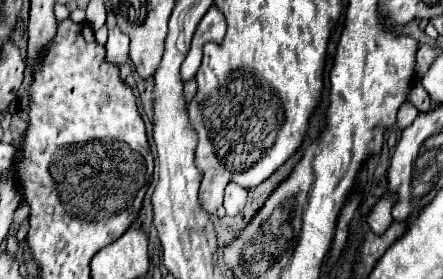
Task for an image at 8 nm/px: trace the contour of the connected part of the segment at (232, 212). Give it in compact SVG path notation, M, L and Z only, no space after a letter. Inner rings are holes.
M228 184L226 186L226 194L224 194L224 208L226 208L226 214L228 216L236 216L238 212L242 212L244 204L246 204L246 196L248 196L248 190L238 186L238 184Z

